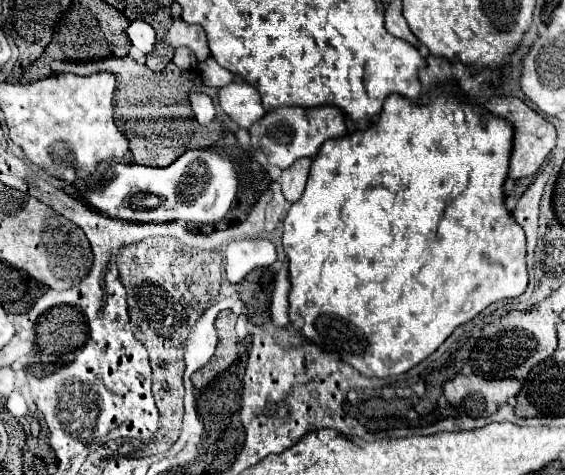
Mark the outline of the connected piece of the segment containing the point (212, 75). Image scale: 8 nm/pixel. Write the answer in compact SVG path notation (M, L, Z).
M213 57L199 63L199 73L201 73L203 83L211 87L225 87L233 81L233 75L227 69L223 69Z

